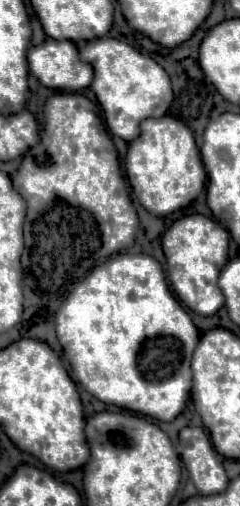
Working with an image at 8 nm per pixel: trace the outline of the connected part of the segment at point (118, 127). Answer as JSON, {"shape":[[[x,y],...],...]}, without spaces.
{"shape":[[[97,38],[81,44],[79,58],[93,66],[93,84],[91,90],[97,96],[99,106],[103,108],[107,128],[111,134],[131,142],[139,134],[139,122],[145,118],[161,118],[169,110],[173,100],[171,82],[167,72],[149,56],[143,56],[135,48],[115,38]]]}

